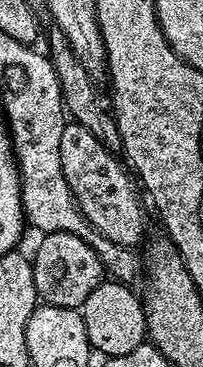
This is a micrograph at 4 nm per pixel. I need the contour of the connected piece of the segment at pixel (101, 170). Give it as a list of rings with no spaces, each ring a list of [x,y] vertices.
[[[76,123],[66,124],[59,151],[63,159],[63,175],[86,221],[117,245],[140,246],[141,236],[145,233],[142,194],[134,174],[126,168],[122,158],[103,147],[103,143],[87,127]]]

